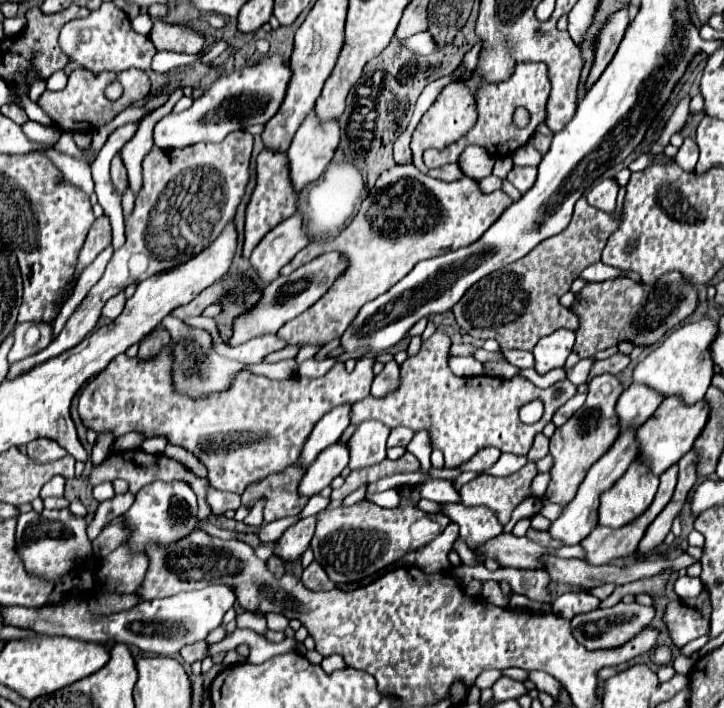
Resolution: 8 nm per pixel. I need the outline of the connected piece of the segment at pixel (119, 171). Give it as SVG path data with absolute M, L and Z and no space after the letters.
M120 152L114 156L112 160L112 166L110 166L110 176L112 176L112 184L114 184L114 190L122 196L128 188L128 172L126 172L126 166L124 166L124 160L120 156Z

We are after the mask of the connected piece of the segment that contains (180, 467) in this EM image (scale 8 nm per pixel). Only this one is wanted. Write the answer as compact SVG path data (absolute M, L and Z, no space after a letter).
M140 448L136 450L124 450L124 452L110 452L102 464L92 464L90 472L88 472L88 478L86 482L90 486L98 486L102 482L110 482L110 480L116 480L116 478L122 478L130 484L130 494L136 494L142 486L154 482L154 480L186 480L194 492L198 494L198 504L200 504L200 510L198 510L198 520L206 518L212 514L210 510L210 504L206 502L206 490L210 490L210 482L206 482L206 478L198 478L192 470L188 470L180 460L174 460L174 458L168 458L164 454L148 454Z

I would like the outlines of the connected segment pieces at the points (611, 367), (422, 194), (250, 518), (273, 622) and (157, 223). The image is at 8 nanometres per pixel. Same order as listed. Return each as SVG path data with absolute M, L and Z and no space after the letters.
M618 352L618 354L614 354L614 356L606 358L606 360L598 360L598 362L594 364L592 372L590 372L590 378L598 376L598 374L602 374L602 372L606 372L606 374L618 374L618 372L622 372L628 364L630 364L630 356Z
M414 164L394 166L382 172L344 232L328 242L308 244L282 268L282 272L294 272L302 264L330 250L346 254L350 262L346 274L340 274L334 280L328 294L324 294L306 312L286 322L276 336L286 340L286 346L298 348L306 344L324 346L334 338L340 338L358 310L382 292L390 290L412 270L414 264L476 242L510 204L512 200L504 190L484 194L478 180L466 176L456 182L442 182L422 174Z
M259 499L248 516L243 520L243 522L250 526L260 526L263 519L263 508L265 505L264 499Z
M266 614L266 620L268 620L270 630L280 630L280 632L284 632L290 622L284 614Z
M244 130L230 132L218 144L198 142L198 144L182 148L182 150L160 150L160 148L154 146L152 152L144 160L144 188L136 198L136 206L134 206L132 216L126 220L126 244L120 250L114 252L114 256L108 262L102 278L90 288L90 292L86 294L82 304L68 318L68 322L62 328L62 332L58 334L58 338L48 348L44 348L42 352L34 354L30 358L24 358L20 362L14 362L10 366L8 378L14 380L14 378L22 376L24 372L32 370L34 366L44 364L46 360L50 360L54 356L60 356L64 350L70 350L76 344L80 344L96 328L104 302L108 298L116 296L128 284L132 284L132 282L138 284L138 282L150 278L152 274L158 274L162 270L170 270L172 266L188 262L194 254L200 254L206 246L210 246L210 242L214 242L214 238L218 238L218 234L222 234L222 230L226 228L226 222L234 220L236 208L240 204L240 198L242 198L246 182L248 182L250 154L252 154L252 134L244 132Z

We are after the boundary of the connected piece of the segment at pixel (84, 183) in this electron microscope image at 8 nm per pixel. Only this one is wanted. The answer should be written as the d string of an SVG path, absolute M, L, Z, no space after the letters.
M48 148L48 150L38 150L40 154L48 156L50 162L66 176L66 182L70 182L72 186L76 188L82 188L86 194L90 194L94 188L94 182L92 182L92 176L90 176L90 166L72 158L72 156L64 156L64 154L58 154L54 148Z

